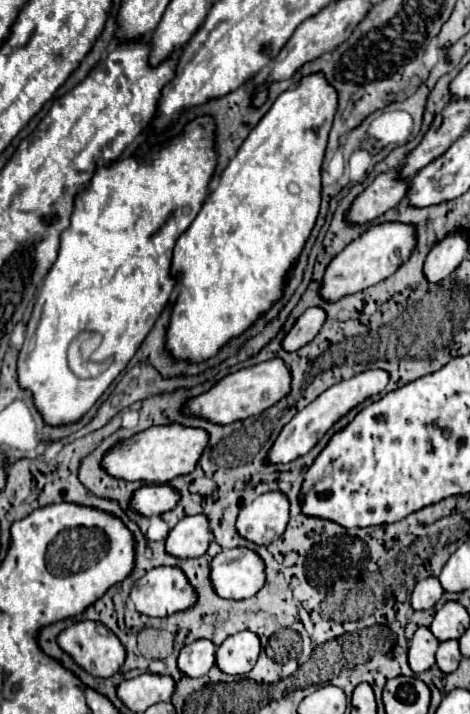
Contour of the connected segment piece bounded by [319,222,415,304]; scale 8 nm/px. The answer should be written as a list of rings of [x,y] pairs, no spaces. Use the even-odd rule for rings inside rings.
[[[387,222],[371,226],[367,232],[363,232],[357,240],[353,240],[349,246],[345,246],[327,266],[323,284],[319,288],[319,298],[323,302],[337,302],[343,296],[349,296],[353,292],[361,292],[387,276],[391,276],[413,252],[415,248],[415,232],[407,224]]]

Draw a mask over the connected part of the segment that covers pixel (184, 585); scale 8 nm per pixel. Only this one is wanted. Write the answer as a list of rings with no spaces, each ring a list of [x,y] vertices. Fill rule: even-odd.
[[[153,568],[137,580],[129,594],[137,612],[163,618],[195,604],[195,594],[179,568]]]

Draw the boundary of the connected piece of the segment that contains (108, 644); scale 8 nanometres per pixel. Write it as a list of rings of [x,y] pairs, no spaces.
[[[75,622],[57,636],[57,644],[91,676],[111,678],[123,664],[119,638],[109,630],[99,634],[95,622]]]

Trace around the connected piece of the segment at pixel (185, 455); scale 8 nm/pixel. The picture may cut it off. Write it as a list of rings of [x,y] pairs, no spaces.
[[[179,424],[151,426],[143,432],[133,434],[127,440],[111,446],[101,458],[101,468],[105,470],[105,474],[109,474],[111,478],[117,478],[117,480],[165,484],[177,476],[189,474],[195,468],[205,446],[207,446],[205,430],[183,428]]]

